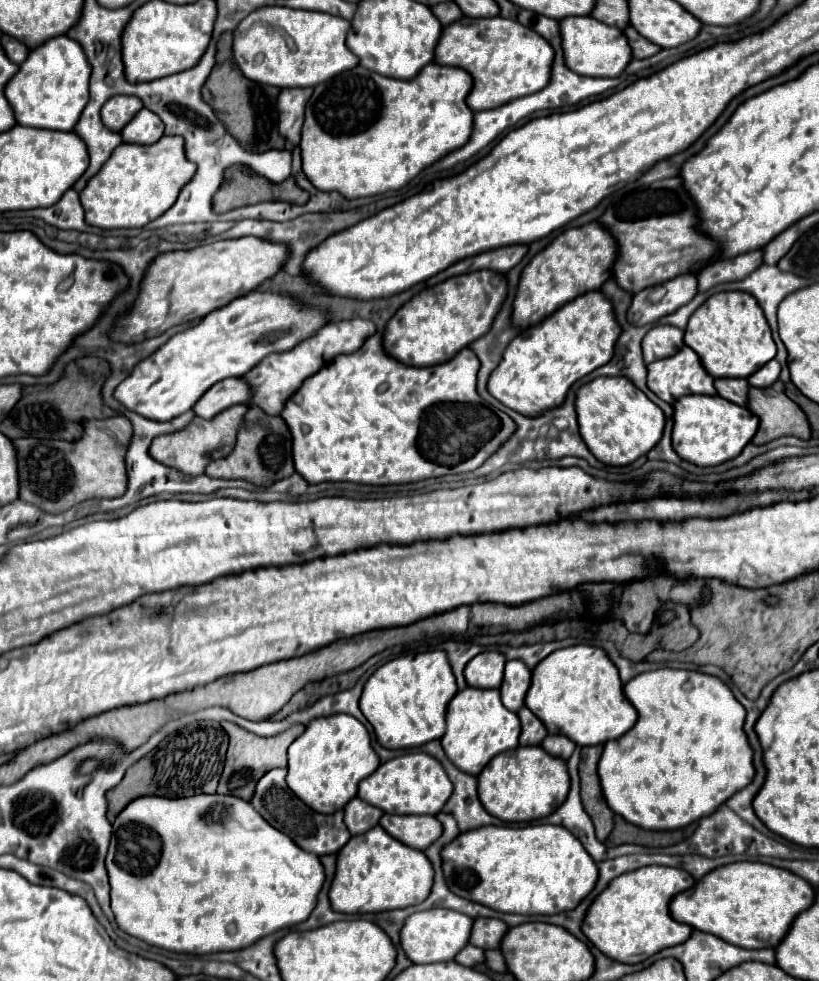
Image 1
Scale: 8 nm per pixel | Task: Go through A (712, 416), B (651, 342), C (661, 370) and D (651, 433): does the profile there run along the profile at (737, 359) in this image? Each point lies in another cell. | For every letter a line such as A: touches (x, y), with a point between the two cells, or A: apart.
A: apart
B: touches (683, 338)
C: touches (700, 360)
D: apart

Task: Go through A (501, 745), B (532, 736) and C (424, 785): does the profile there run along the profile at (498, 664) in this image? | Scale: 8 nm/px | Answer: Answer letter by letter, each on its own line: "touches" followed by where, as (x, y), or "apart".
A: touches (482, 688)
B: apart
C: apart

